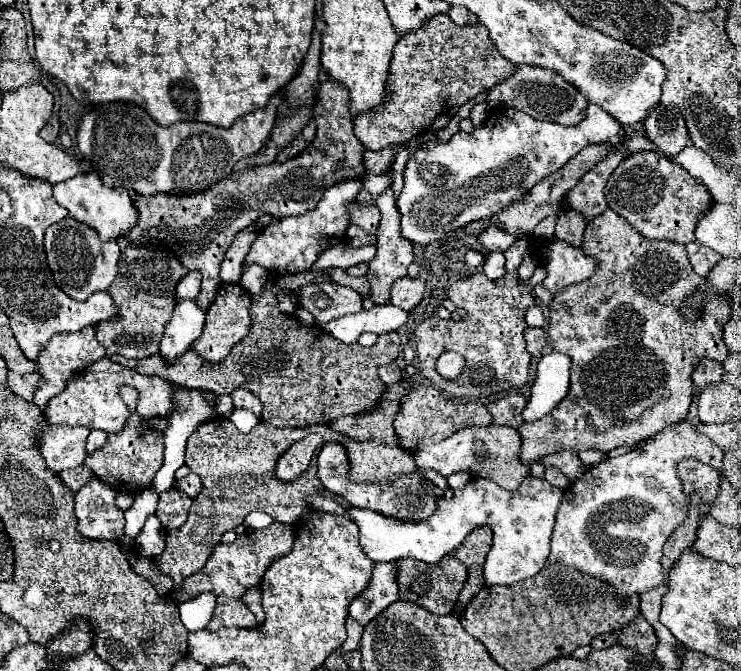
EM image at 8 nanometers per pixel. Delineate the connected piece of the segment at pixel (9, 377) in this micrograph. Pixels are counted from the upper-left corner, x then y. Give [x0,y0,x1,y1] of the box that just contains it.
[6,372,40,402]

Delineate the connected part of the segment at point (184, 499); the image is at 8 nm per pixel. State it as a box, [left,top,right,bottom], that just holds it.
[156,488,192,530]

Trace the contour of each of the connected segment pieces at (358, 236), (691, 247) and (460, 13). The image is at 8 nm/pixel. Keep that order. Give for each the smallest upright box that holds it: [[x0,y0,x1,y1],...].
[[346,226,376,246],[686,242,720,276],[450,6,478,26]]

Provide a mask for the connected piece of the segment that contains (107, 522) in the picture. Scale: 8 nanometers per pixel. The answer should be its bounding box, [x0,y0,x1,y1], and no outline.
[76,480,124,540]

